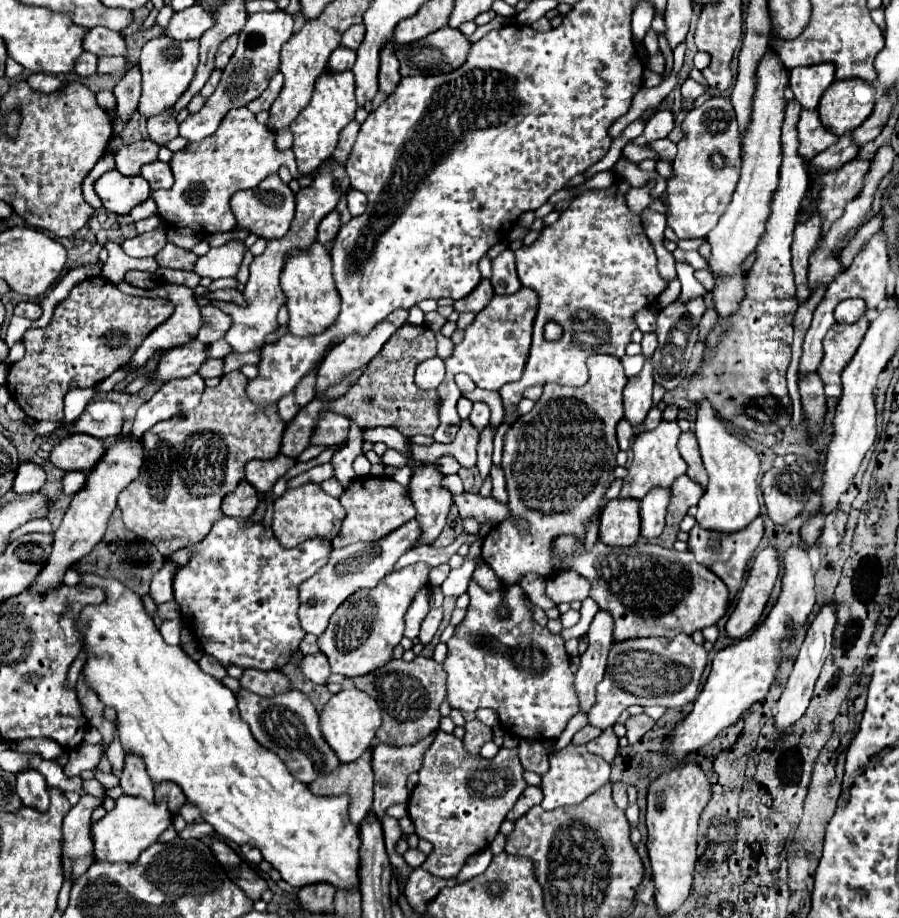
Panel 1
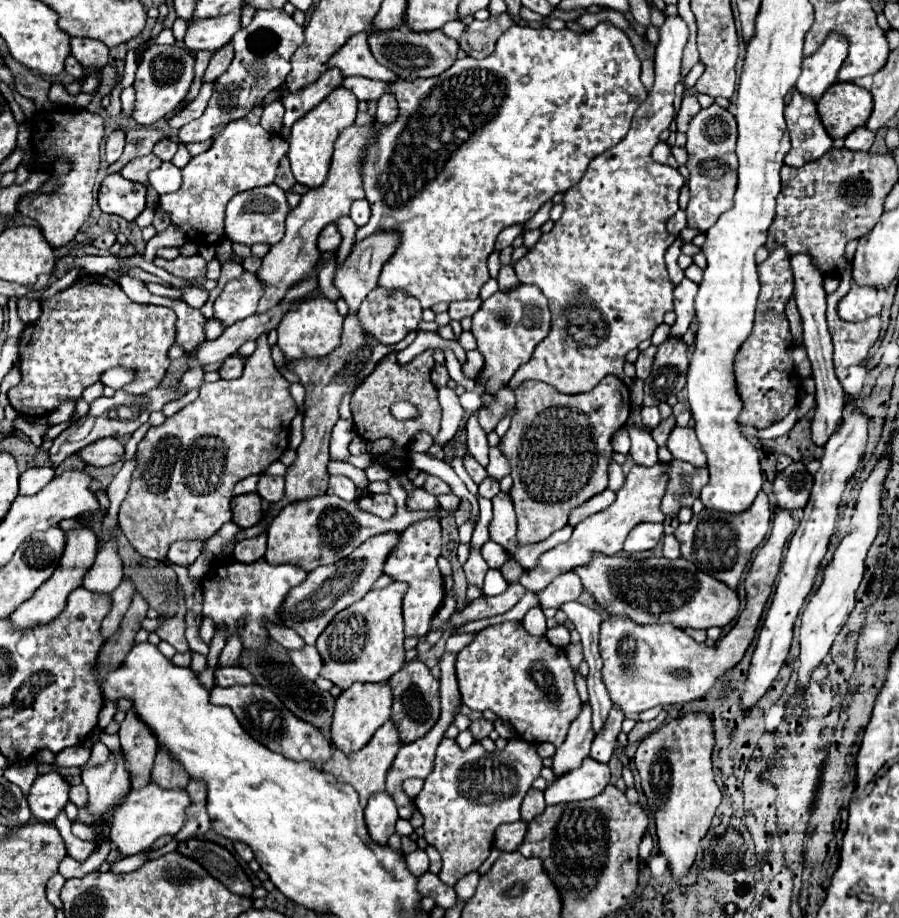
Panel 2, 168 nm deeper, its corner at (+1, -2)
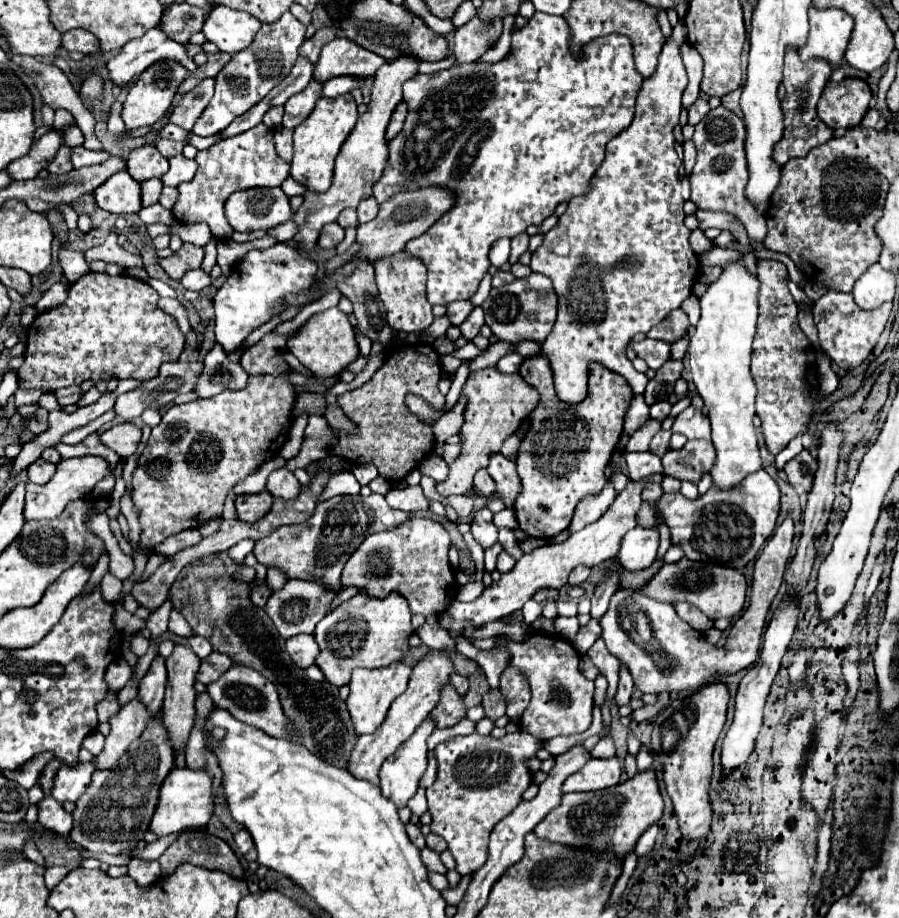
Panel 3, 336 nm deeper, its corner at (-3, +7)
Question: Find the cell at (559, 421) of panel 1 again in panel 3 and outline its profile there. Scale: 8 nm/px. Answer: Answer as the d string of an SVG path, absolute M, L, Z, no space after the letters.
M541 355L525 359L519 375L539 391L541 401L529 413L529 429L515 459L521 491L513 509L521 531L535 539L551 539L569 527L575 505L583 495L599 493L605 487L605 469L623 433L623 417L633 391L623 377L595 365L591 367L587 397L575 405L565 403L555 395L551 367Z

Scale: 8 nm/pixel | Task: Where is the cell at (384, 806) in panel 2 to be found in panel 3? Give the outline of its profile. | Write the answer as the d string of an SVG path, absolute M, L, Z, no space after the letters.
M425 719L415 735L391 755L381 767L381 791L383 797L393 801L397 807L405 807L405 803L415 795L417 783L427 767L427 737L435 729L431 719Z

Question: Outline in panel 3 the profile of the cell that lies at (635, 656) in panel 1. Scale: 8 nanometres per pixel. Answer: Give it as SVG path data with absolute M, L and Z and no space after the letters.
M791 515L775 529L773 537L767 539L765 547L761 549L755 571L753 571L753 587L751 587L751 603L745 613L737 619L731 627L731 635L727 637L725 647L713 647L705 641L705 637L691 629L669 603L659 603L655 599L647 599L645 595L635 595L639 591L619 589L611 597L611 607L607 615L601 619L603 635L609 653L617 657L631 673L635 687L641 693L681 693L681 691L699 691L707 683L715 683L723 675L733 675L749 665L753 665L759 657L761 647L761 633L765 627L767 611L771 601L775 599L787 559L791 555L791 541L793 541L793 519Z

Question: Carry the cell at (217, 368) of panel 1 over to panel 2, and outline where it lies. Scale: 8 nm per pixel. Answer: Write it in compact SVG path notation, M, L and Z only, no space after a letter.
M229 356L225 362L223 362L223 368L219 370L219 376L223 380L231 380L231 378L239 378L243 374L243 360L239 356Z

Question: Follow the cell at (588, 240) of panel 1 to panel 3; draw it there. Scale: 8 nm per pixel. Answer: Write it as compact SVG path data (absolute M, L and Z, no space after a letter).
M681 19L663 45L655 73L643 81L631 127L607 143L605 159L591 177L589 191L569 201L567 211L545 235L541 247L533 251L529 263L531 271L543 273L553 281L553 289L559 297L555 327L541 345L539 353L551 363L557 395L569 403L577 403L583 399L583 395L587 395L591 363L599 363L623 375L629 381L633 393L641 395L647 385L647 375L639 373L631 365L631 361L625 357L625 349L637 333L647 333L673 309L679 309L679 305L691 295L691 283L695 283L699 277L699 261L687 241L689 229L683 225L685 201L681 197L679 177L683 161L673 149L673 127L679 123L681 93L687 87L687 73L681 59L681 45L685 41L687 27Z

